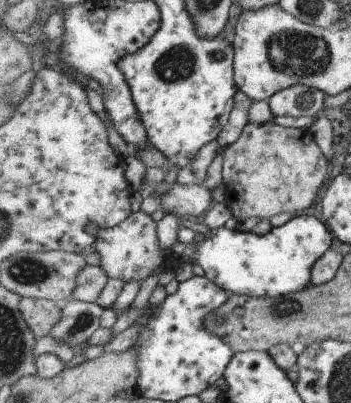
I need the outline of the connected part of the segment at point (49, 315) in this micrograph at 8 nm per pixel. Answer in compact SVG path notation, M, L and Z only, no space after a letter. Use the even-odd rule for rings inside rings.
M25 297L22 299L21 309L27 323L31 325L31 329L38 339L49 335L52 336L53 331L61 325L61 321L65 317L65 311L61 307L61 303L57 303L53 299Z

